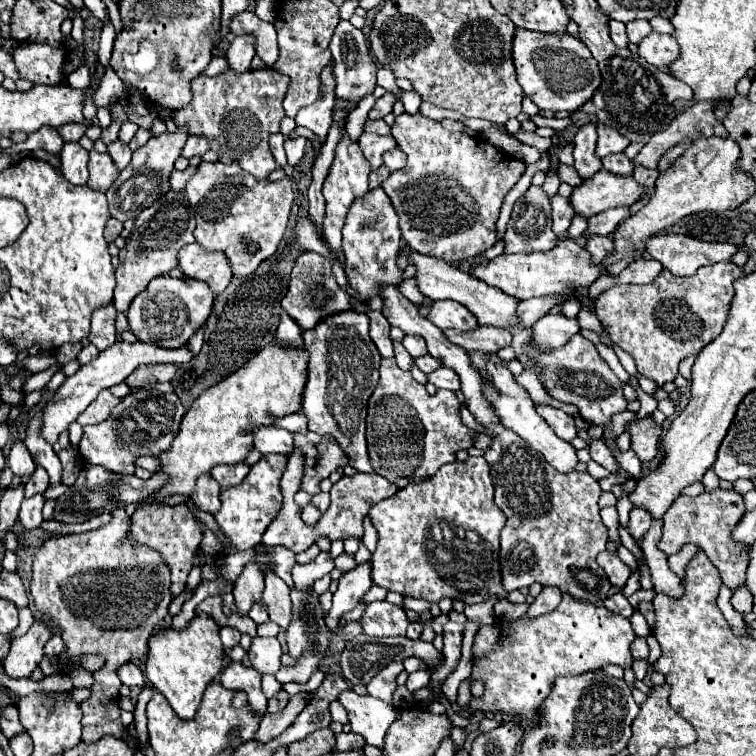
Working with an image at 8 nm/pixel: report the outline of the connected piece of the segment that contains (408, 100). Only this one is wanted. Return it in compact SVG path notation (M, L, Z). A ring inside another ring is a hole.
M404 92L404 94L400 96L400 100L404 102L406 112L410 112L410 114L416 114L416 112L418 112L418 106L422 104L420 94L416 94L416 92Z

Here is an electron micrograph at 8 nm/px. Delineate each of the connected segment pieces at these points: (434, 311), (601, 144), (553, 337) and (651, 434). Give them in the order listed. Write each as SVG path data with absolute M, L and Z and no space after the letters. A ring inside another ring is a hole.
M454 300L432 302L428 320L434 322L440 330L456 328L456 330L462 330L462 332L470 332L470 330L478 328L476 316L470 310L466 310L462 304L454 302Z
M600 124L600 140L596 146L598 158L604 158L604 156L616 154L616 152L624 152L624 148L628 144L630 144L630 140L626 136L622 136L618 130L614 130L612 126Z
M546 314L532 326L534 342L542 348L560 348L574 334L580 332L578 318L568 318L564 314Z
M652 418L628 424L628 432L632 434L632 450L638 454L642 462L650 462L658 454L660 446L660 428L654 424Z

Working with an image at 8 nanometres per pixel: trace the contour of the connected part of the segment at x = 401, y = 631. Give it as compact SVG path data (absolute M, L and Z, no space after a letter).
M386 600L368 604L368 610L364 612L360 622L364 626L364 634L374 638L406 636L406 628L410 624L404 610L394 604L388 604Z

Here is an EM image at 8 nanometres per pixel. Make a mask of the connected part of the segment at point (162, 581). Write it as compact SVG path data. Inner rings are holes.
M124 504L116 506L112 510L112 520L96 530L84 532L84 534L68 534L62 538L50 538L42 544L42 548L34 554L34 566L32 566L32 584L30 594L42 614L48 614L52 624L56 624L62 632L62 640L66 644L66 652L60 654L60 666L74 668L74 658L80 654L102 654L106 658L106 664L94 672L94 684L92 684L92 696L90 700L82 702L82 740L84 742L96 742L104 734L112 734L116 738L122 738L122 722L120 722L120 708L118 708L118 690L122 686L116 668L130 662L130 658L140 658L148 652L148 636L156 630L156 626L162 624L164 616L168 614L168 604L172 602L170 592L170 566L166 566L162 554L156 550L142 546L138 542L128 540L130 532L130 516L124 510Z

